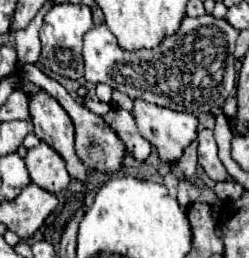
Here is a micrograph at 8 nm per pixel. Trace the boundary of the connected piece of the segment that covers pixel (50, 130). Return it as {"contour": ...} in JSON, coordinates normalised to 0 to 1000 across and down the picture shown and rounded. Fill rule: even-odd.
{"contour":[[[185,357],[120,372],[120,442],[137,481],[137,519],[153,543],[217,574],[273,643],[273,674],[345,713],[361,651],[313,612],[297,581],[297,481],[257,419]]]}

